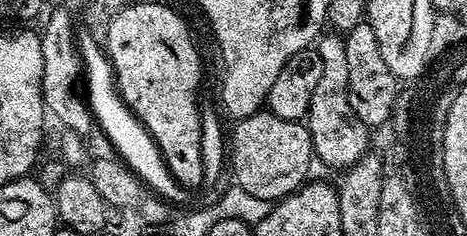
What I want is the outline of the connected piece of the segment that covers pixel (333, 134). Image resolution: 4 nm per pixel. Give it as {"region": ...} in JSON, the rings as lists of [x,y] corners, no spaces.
{"region":[[[321,35],[314,45],[316,52],[322,58],[322,75],[310,98],[310,110],[306,123],[312,139],[315,159],[319,163],[321,160],[328,168],[347,170],[353,164],[357,164],[369,151],[370,129],[362,122],[362,118],[358,118],[358,114],[354,114],[354,106],[350,106],[350,73],[346,62],[344,36],[328,35]]]}

